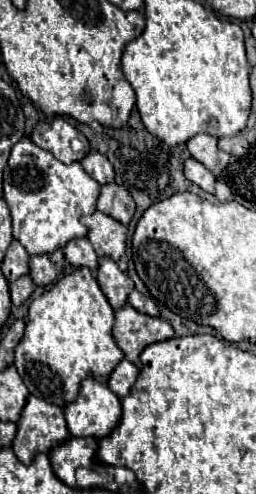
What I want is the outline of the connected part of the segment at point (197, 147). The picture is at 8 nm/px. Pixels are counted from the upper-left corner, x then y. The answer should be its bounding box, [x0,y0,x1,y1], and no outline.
[187,134,231,174]

